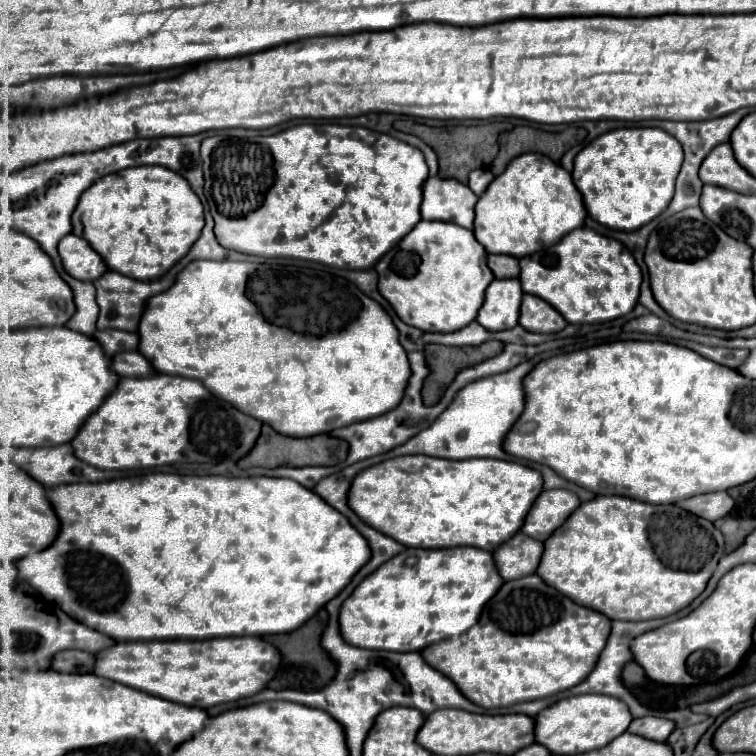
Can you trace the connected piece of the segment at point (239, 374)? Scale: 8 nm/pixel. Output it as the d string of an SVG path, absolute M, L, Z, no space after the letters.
M192 261L186 269L180 271L176 283L168 291L162 291L160 295L152 295L152 299L148 299L144 315L140 319L138 337L138 351L152 363L152 367L158 373L198 379L204 383L204 387L208 387L212 395L224 399L226 403L232 403L238 411L244 411L246 415L252 415L262 423L268 423L274 431L288 437L310 437L318 433L328 433L346 427L348 423L358 423L382 415L384 411L390 411L392 407L396 407L396 403L400 403L400 395L404 395L404 383L408 383L406 351L404 347L400 347L398 331L388 313L380 307L380 303L364 295L354 283L342 277L334 277L332 273L306 267L300 269L250 261Z

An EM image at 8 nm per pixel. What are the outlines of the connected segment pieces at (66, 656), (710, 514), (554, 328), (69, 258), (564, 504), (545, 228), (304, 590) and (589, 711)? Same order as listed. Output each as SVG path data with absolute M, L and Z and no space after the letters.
M58 651L52 659L52 669L64 673L88 673L94 665L94 655L84 651Z
M716 491L706 495L694 495L690 499L680 501L678 505L702 519L716 521L716 519L722 519L726 513L730 513L730 509L734 507L734 501L726 491Z
M524 295L522 311L520 311L520 325L532 333L558 333L568 323L544 299L540 299L536 295Z
M74 233L66 235L60 243L58 243L58 251L62 257L62 265L64 269L82 281L94 281L98 279L104 271L108 271L106 263L102 261L102 257L90 247L90 243Z
M566 489L542 491L532 503L520 531L538 541L546 541L552 535L552 531L558 529L576 507L578 497L572 491Z
M524 153L514 157L502 175L498 175L476 203L474 237L488 253L504 253L512 257L532 255L544 247L558 243L568 231L582 227L586 209L580 191L572 183L570 173L540 153Z
M146 473L128 479L112 479L102 483L72 483L48 489L52 509L60 521L56 541L44 551L26 555L16 563L18 577L22 577L46 601L56 603L66 615L92 627L114 641L140 639L208 639L228 635L262 635L288 633L298 629L318 607L334 599L350 579L368 563L370 551L366 539L332 507L310 489L292 479L282 477L222 477L222 475L178 475L178 473Z
M576 695L576 697L568 697L568 699L562 699L562 701L546 707L544 711L540 711L534 717L536 743L544 745L552 755L580 755L580 753L608 745L614 737L618 737L626 731L630 721L632 721L632 715L628 715L628 707L624 707L624 703L620 703L620 699L612 699L610 695Z

